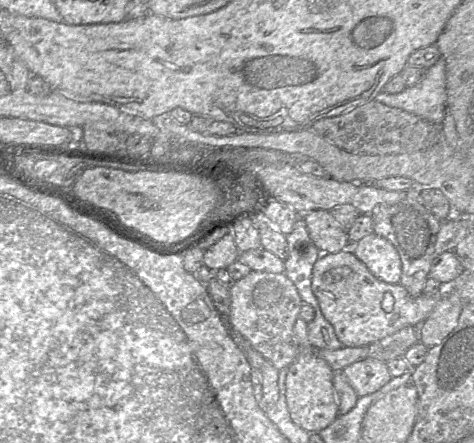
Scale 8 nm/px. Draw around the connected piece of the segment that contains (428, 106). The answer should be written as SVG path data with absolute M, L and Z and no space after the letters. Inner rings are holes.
M440 57L434 65L427 68L426 76L419 83L396 94L381 91L374 99L441 125L445 116L446 98L445 61Z

